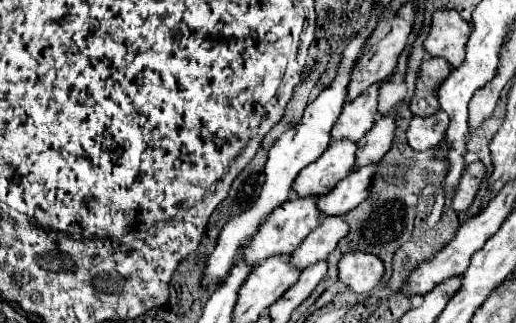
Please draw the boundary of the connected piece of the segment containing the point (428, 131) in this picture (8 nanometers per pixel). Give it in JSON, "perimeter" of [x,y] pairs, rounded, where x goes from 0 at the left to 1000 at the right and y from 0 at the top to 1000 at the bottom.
{"perimeter":[[[851,344],[835,362],[800,362],[789,399],[789,437],[804,467],[831,467],[859,437],[866,387],[870,362],[862,344]]]}

